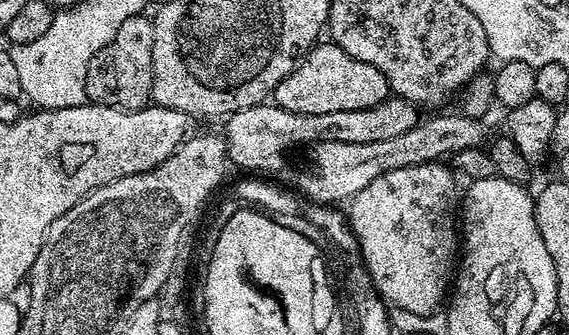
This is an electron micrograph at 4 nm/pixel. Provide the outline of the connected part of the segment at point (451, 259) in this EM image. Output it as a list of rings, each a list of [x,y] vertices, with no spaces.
[[[434,161],[385,172],[350,199],[349,221],[359,242],[359,252],[363,256],[367,271],[371,273],[377,292],[388,307],[405,308],[407,312],[418,314],[433,314],[444,305],[448,297],[453,275],[457,270],[461,234],[457,229],[456,175],[450,165],[443,165],[447,164]]]

